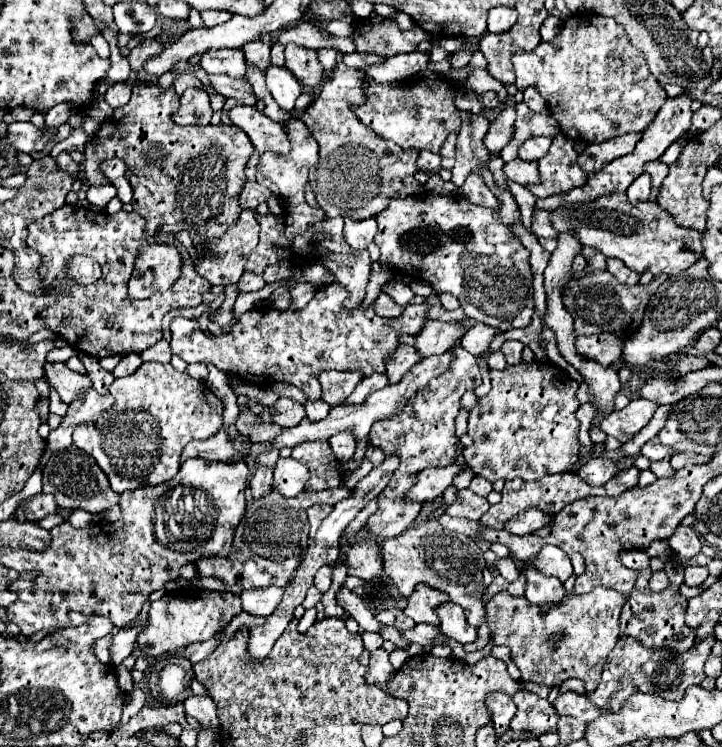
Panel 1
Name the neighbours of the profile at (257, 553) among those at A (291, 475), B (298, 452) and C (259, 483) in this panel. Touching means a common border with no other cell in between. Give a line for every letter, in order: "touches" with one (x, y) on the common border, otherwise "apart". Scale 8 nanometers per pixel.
A: touches (287, 496)
B: touches (322, 490)
C: touches (263, 497)

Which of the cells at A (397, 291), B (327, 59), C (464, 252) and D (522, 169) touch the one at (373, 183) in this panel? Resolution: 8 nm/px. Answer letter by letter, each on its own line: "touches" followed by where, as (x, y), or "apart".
A: apart
B: touches (334, 68)
C: touches (398, 197)
D: apart

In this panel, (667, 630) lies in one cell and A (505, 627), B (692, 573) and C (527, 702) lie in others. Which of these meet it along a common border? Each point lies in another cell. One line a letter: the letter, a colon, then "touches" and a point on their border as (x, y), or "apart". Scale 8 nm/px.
A: touches (620, 616)
B: touches (683, 573)
C: apart

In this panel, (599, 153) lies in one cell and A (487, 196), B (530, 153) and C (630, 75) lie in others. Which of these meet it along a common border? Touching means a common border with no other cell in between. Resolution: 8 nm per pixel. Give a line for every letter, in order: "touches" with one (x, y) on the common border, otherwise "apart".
A: apart
B: apart
C: touches (624, 134)

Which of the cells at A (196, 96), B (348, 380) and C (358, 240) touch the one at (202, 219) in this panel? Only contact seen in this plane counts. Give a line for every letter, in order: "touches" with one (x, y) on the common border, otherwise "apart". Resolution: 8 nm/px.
A: touches (175, 112)
B: apart
C: apart

